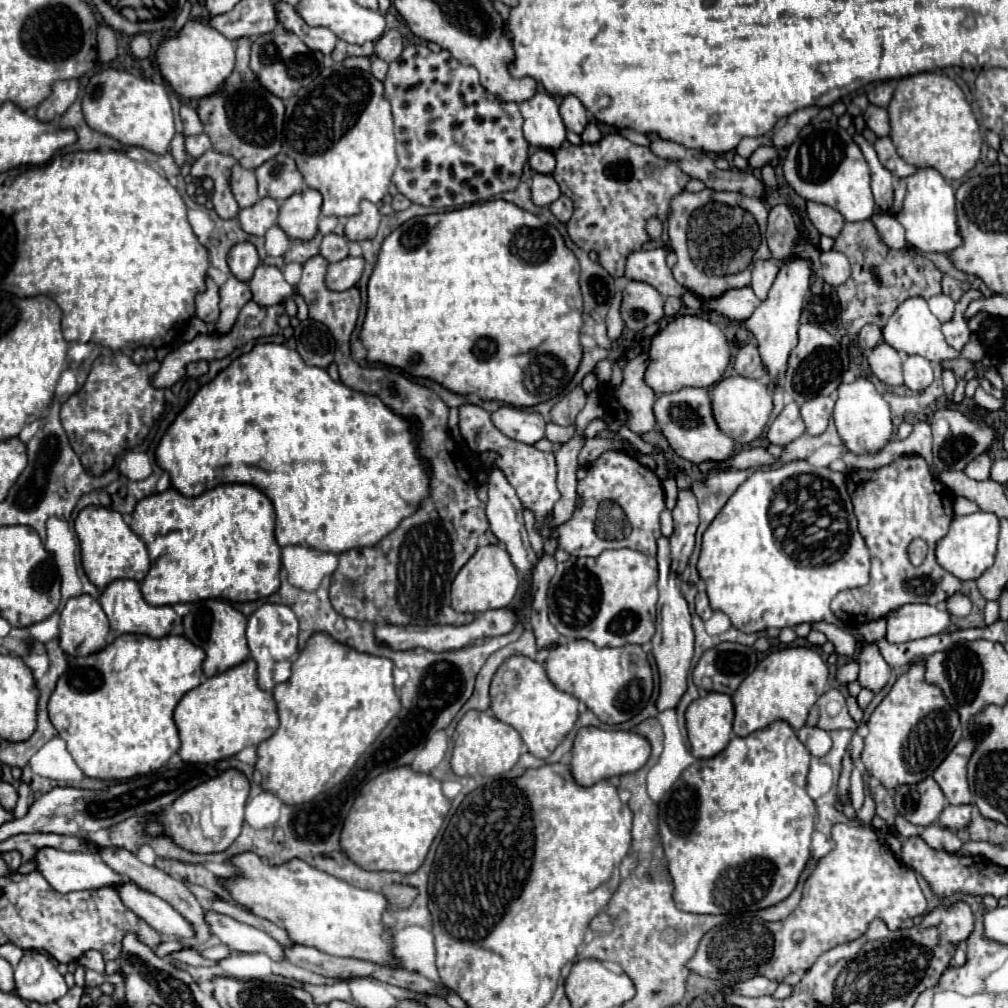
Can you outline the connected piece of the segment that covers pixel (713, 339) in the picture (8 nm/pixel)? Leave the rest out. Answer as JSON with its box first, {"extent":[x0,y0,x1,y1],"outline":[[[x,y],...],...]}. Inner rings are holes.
{"extent":[645,316,729,394],"outline":[[[677,316],[651,340],[645,384],[653,388],[655,394],[679,392],[687,386],[709,388],[721,380],[729,358],[729,344],[719,326],[699,316]]]}

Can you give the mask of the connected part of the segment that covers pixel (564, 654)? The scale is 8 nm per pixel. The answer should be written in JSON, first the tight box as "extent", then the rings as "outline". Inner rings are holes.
{"extent":[545,640,653,726],"outline":[[[573,640],[567,644],[559,644],[549,652],[549,658],[545,662],[545,670],[549,680],[567,694],[573,694],[577,700],[585,702],[587,708],[605,724],[613,726],[613,724],[623,724],[627,720],[631,720],[633,716],[637,716],[645,704],[651,698],[653,692],[653,674],[651,674],[651,666],[647,662],[647,656],[643,654],[641,646],[621,646],[621,648],[605,648],[605,650],[597,650],[593,646],[593,642],[589,640]],[[631,664],[637,664],[635,670],[631,670]]]}

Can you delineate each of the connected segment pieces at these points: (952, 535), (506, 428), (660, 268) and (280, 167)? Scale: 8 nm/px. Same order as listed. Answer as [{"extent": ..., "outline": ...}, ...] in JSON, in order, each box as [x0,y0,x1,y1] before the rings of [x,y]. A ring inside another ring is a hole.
[{"extent":[937,512,999,580],"outline":[[[975,512],[969,516],[955,516],[949,532],[937,542],[937,562],[957,576],[959,580],[977,580],[987,568],[995,562],[995,548],[997,548],[997,534],[999,534],[999,518],[991,512]]]},{"extent":[493,406,545,446],"outline":[[[501,406],[493,416],[493,424],[511,440],[533,446],[545,438],[545,418],[537,412],[525,412],[513,406]]]},{"extent":[625,248,685,298],"outline":[[[661,248],[637,250],[629,254],[625,278],[651,284],[661,296],[681,298],[685,294],[685,288],[677,284],[677,280],[671,274],[671,268],[667,268],[665,252]]]},{"extent":[255,154,305,200],"outline":[[[277,154],[263,166],[255,168],[255,176],[259,182],[259,196],[269,196],[273,200],[285,200],[295,192],[305,188],[303,176],[297,170],[295,162],[287,154]]]}]

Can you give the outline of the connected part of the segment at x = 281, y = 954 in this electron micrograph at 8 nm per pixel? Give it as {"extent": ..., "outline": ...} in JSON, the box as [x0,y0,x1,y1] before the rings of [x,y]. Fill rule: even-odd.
{"extent":[207,910,285,962],"outline":[[[211,910],[207,912],[207,922],[213,930],[213,936],[217,936],[223,944],[227,944],[235,952],[263,952],[275,962],[285,960],[285,948],[263,930],[257,930],[229,916],[215,914]]]}

